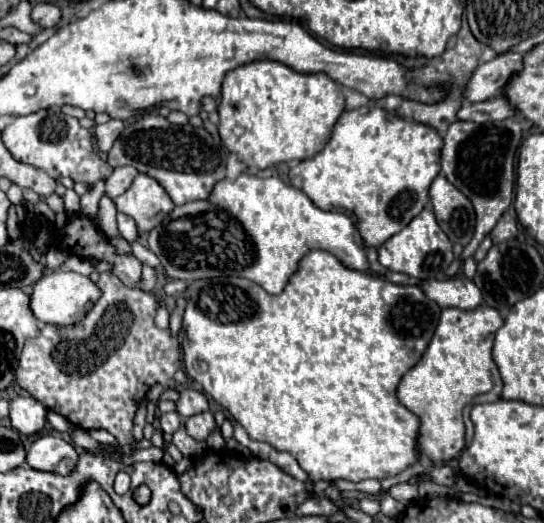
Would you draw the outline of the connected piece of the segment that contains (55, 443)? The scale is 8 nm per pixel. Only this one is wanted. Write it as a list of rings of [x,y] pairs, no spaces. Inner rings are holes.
[[[55,436],[37,438],[27,452],[27,464],[31,468],[43,472],[55,472],[61,476],[69,476],[75,470],[77,458],[79,456],[75,448],[63,438]]]

